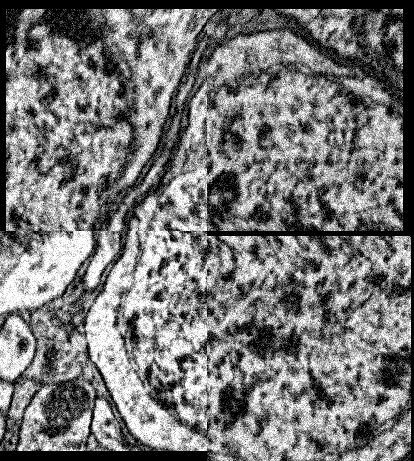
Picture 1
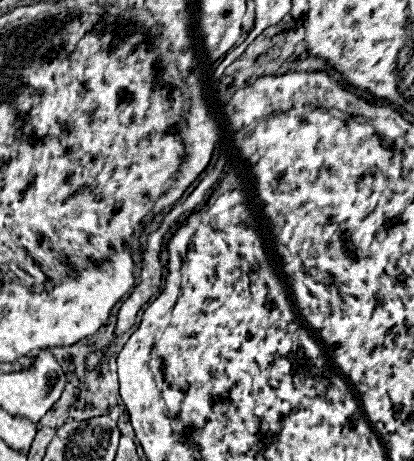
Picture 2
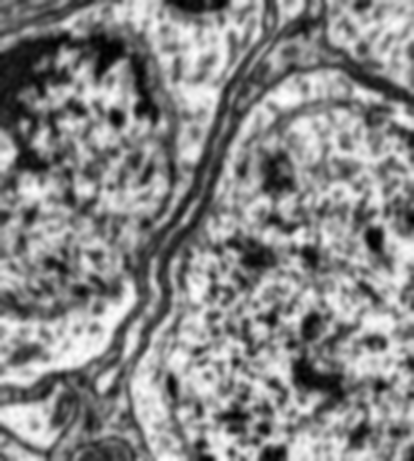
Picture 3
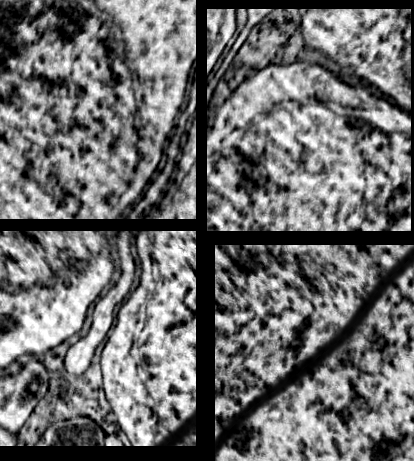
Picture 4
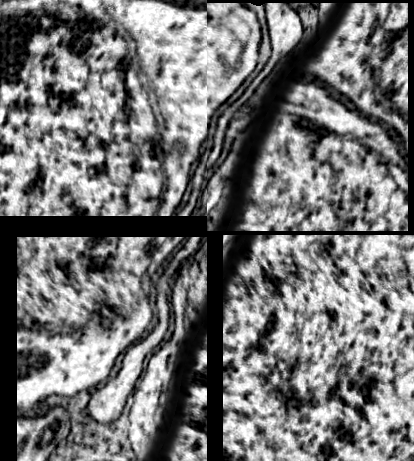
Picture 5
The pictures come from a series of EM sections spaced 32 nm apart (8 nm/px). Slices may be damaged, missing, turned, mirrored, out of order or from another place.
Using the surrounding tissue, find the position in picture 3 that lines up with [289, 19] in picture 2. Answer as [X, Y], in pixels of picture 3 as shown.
[308, 17]

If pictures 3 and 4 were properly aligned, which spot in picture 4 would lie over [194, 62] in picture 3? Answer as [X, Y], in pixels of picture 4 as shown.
[160, 38]

